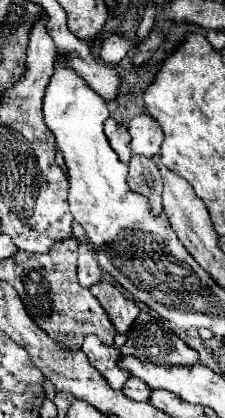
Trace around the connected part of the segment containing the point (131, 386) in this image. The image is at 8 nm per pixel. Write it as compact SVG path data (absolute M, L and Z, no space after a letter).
M130 377L126 383L124 383L124 389L122 393L134 401L148 401L150 397L150 389L140 381L140 379L134 379Z

